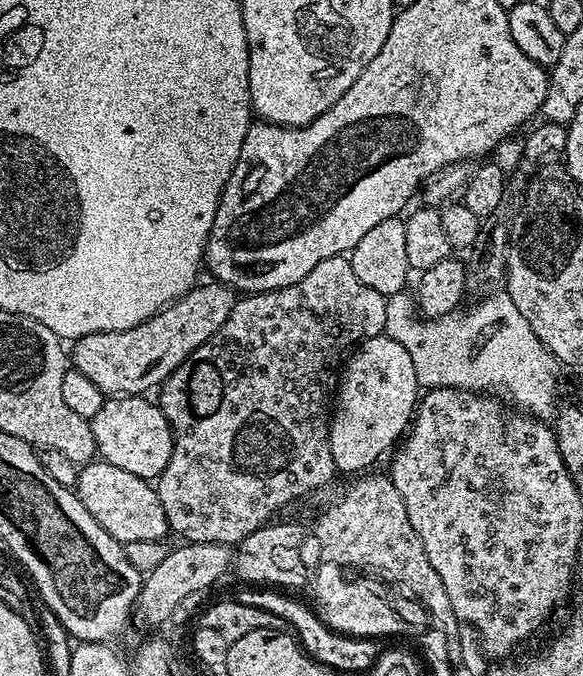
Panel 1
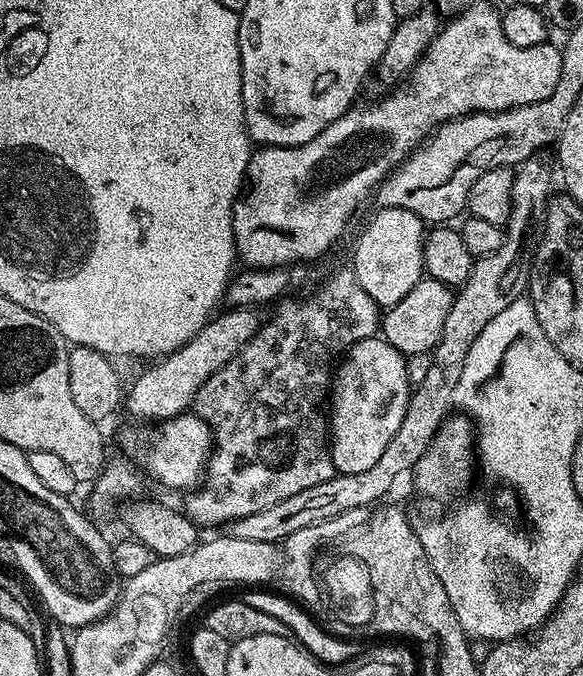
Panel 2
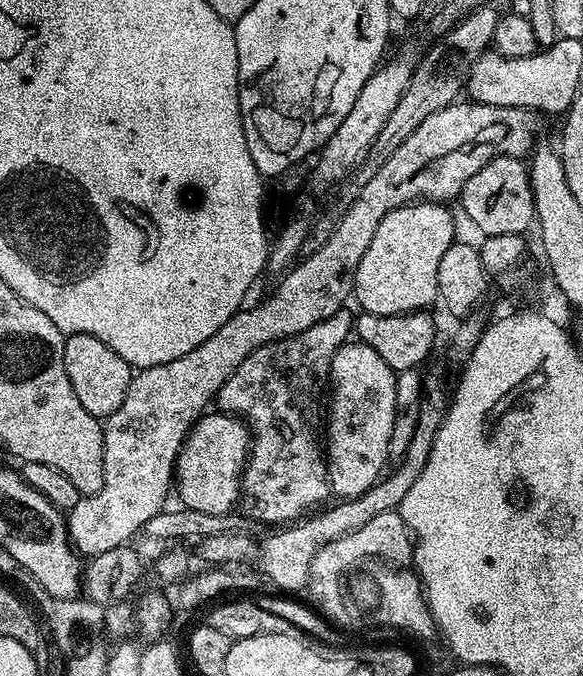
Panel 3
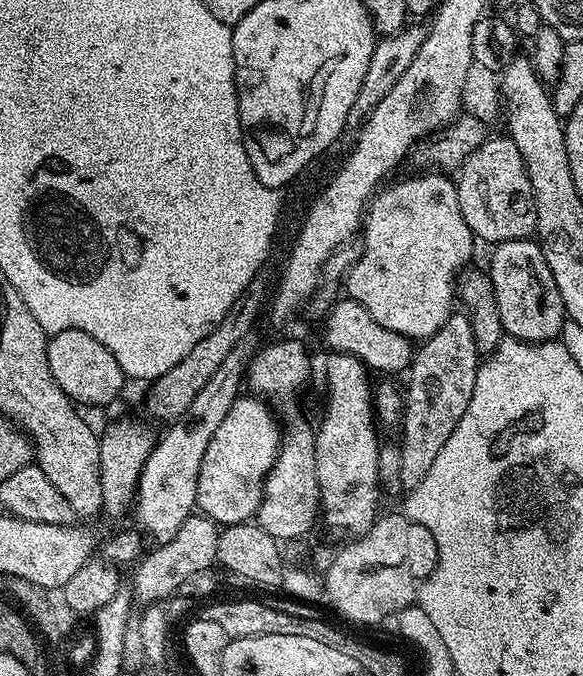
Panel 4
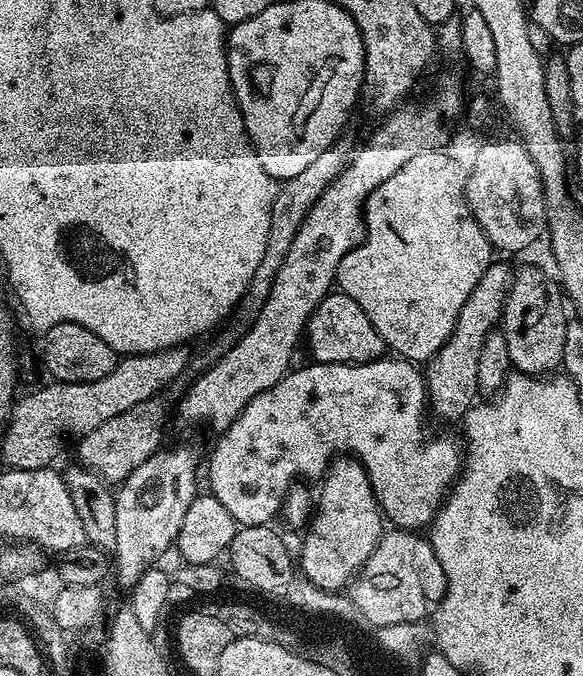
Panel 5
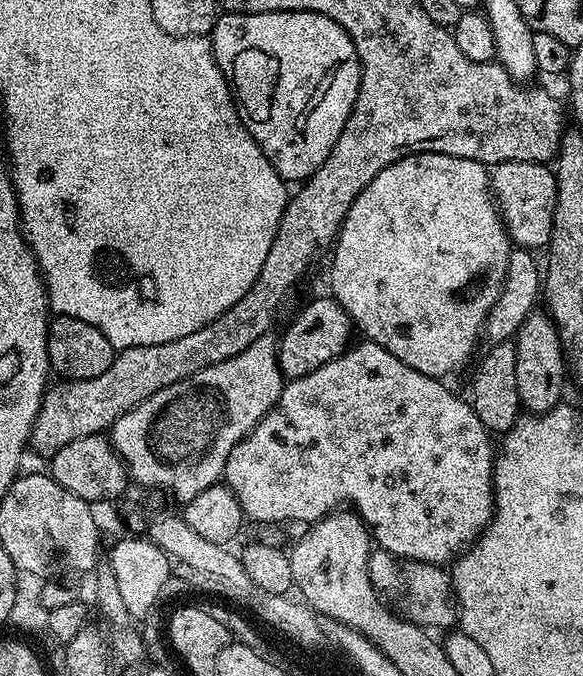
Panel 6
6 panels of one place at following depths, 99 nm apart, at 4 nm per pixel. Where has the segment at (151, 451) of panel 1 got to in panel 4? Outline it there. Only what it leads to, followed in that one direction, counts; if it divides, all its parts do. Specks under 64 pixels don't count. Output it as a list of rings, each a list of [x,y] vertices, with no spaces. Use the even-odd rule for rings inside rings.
[[[251,394],[241,395],[219,423],[203,455],[195,507],[220,526],[251,521],[260,509],[268,472],[276,464],[281,435],[271,407]]]

